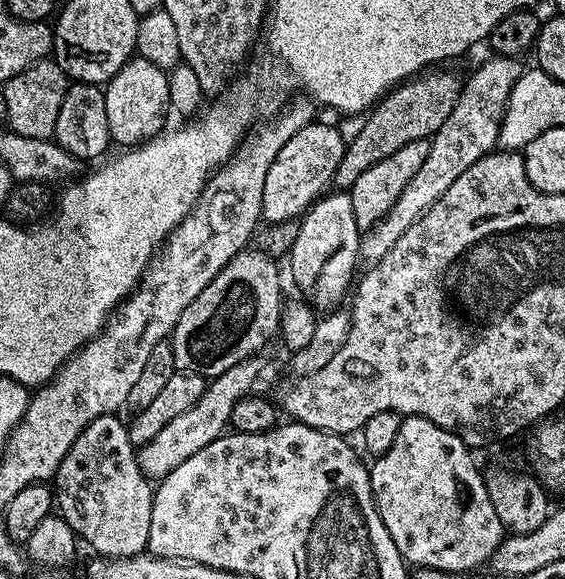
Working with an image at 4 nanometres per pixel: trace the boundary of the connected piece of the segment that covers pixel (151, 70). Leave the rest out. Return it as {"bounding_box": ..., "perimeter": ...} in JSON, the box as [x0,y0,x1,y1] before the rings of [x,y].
{"bounding_box":[104,56,172,147],"perimeter":[[[133,56],[116,71],[116,75],[104,85],[104,111],[108,111],[110,140],[118,147],[133,147],[150,141],[167,128],[166,116],[172,113],[167,70],[148,63],[148,59]]]}

